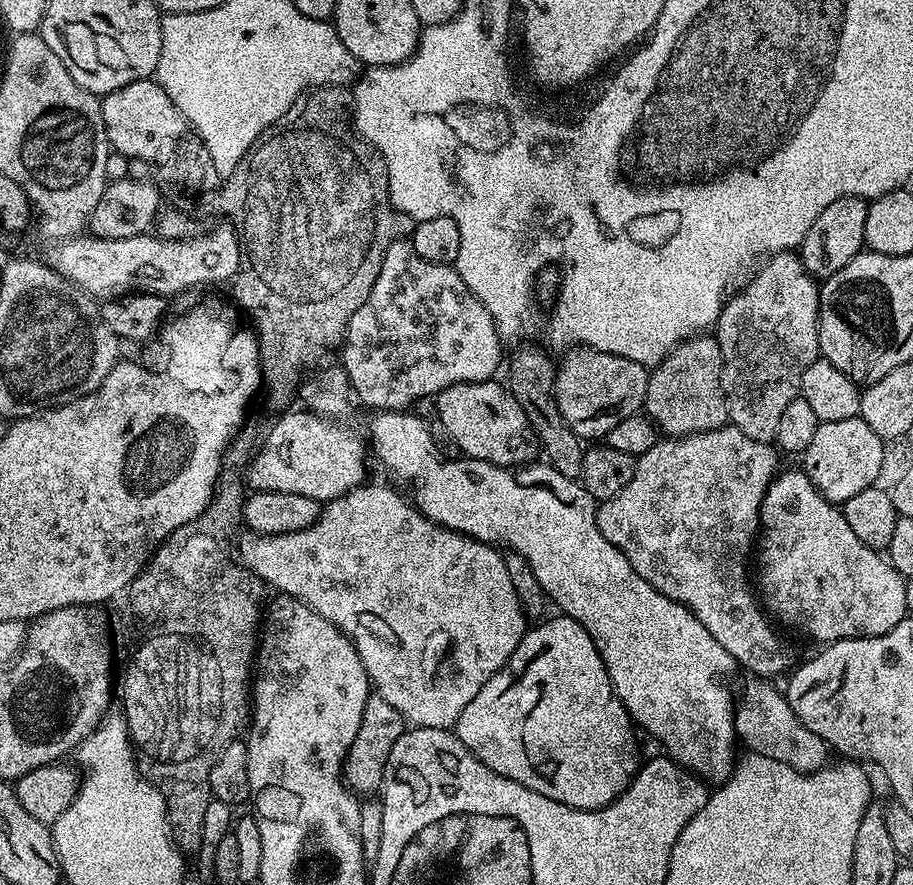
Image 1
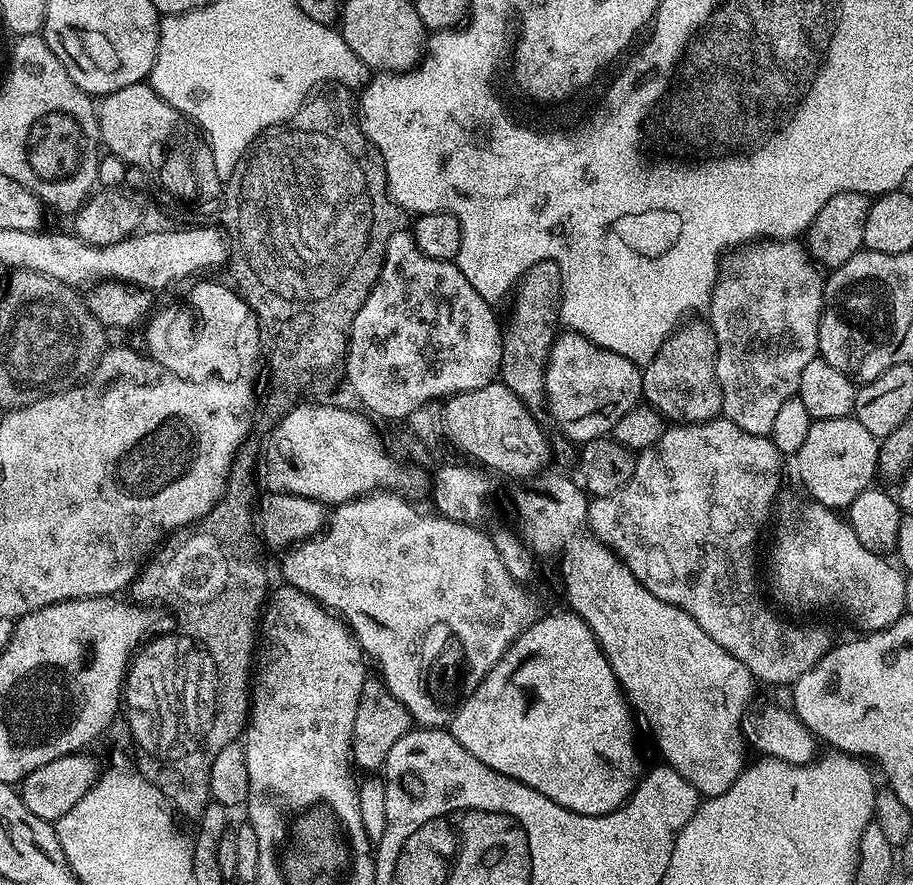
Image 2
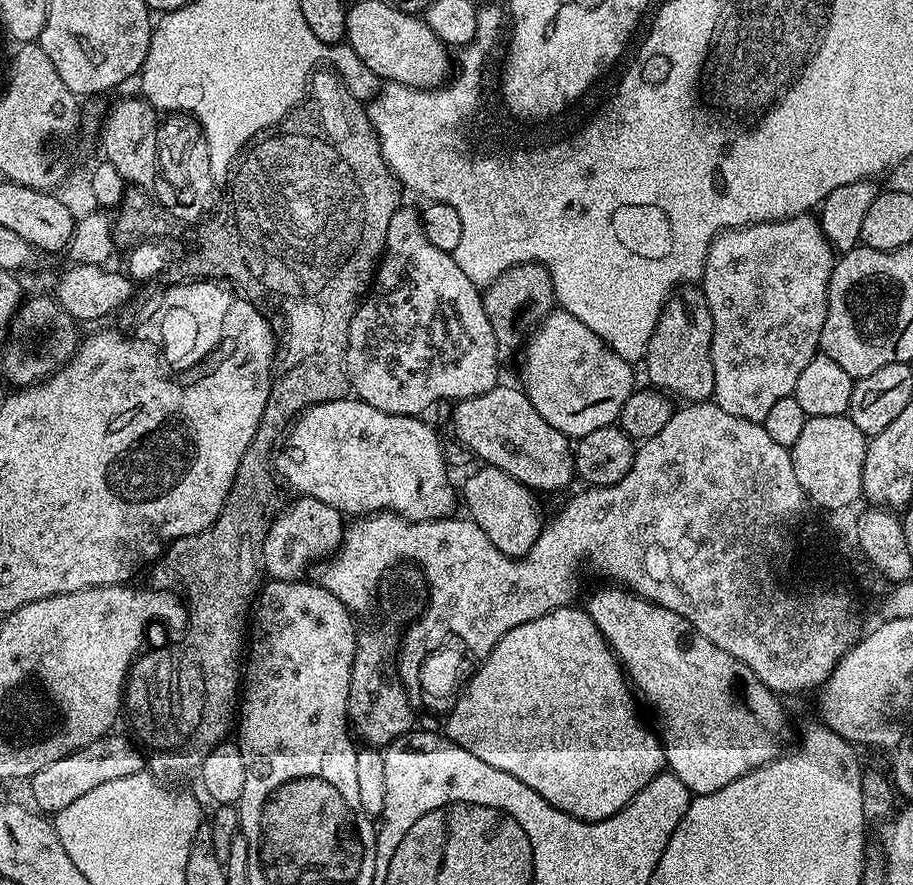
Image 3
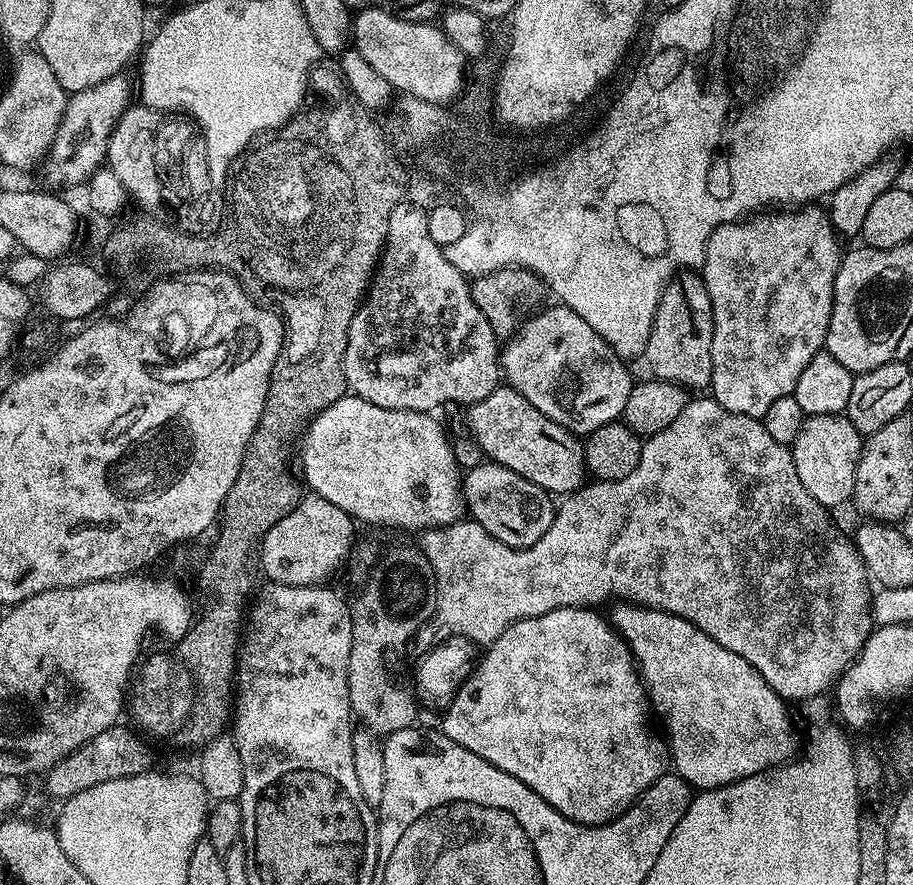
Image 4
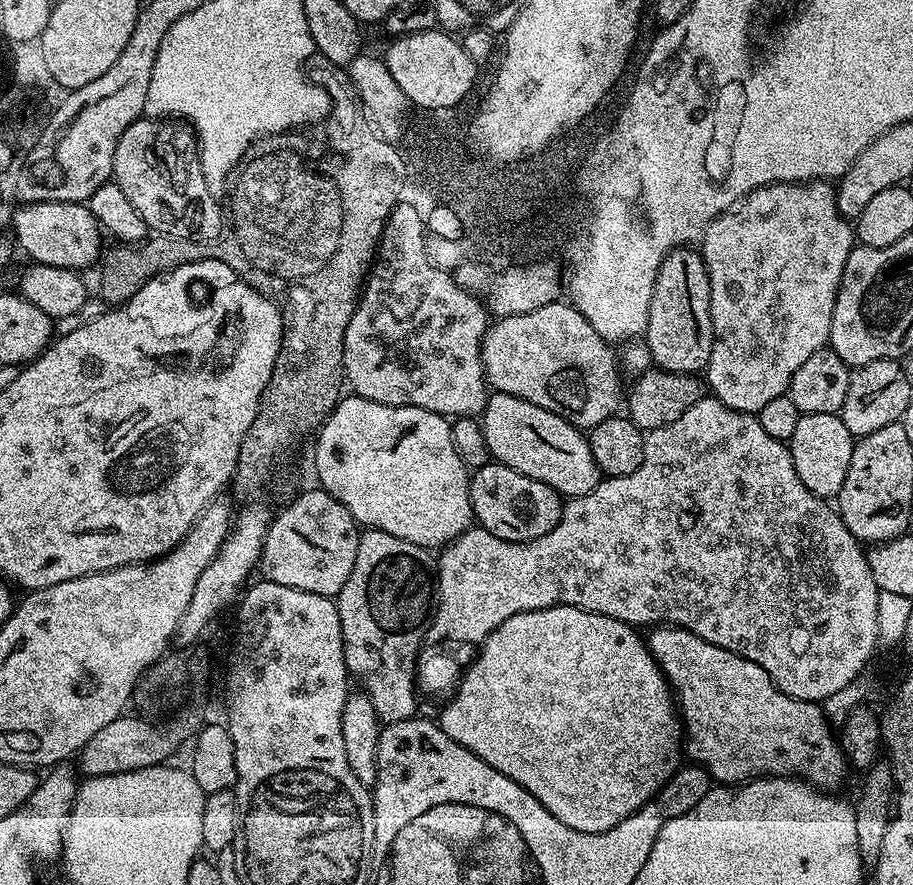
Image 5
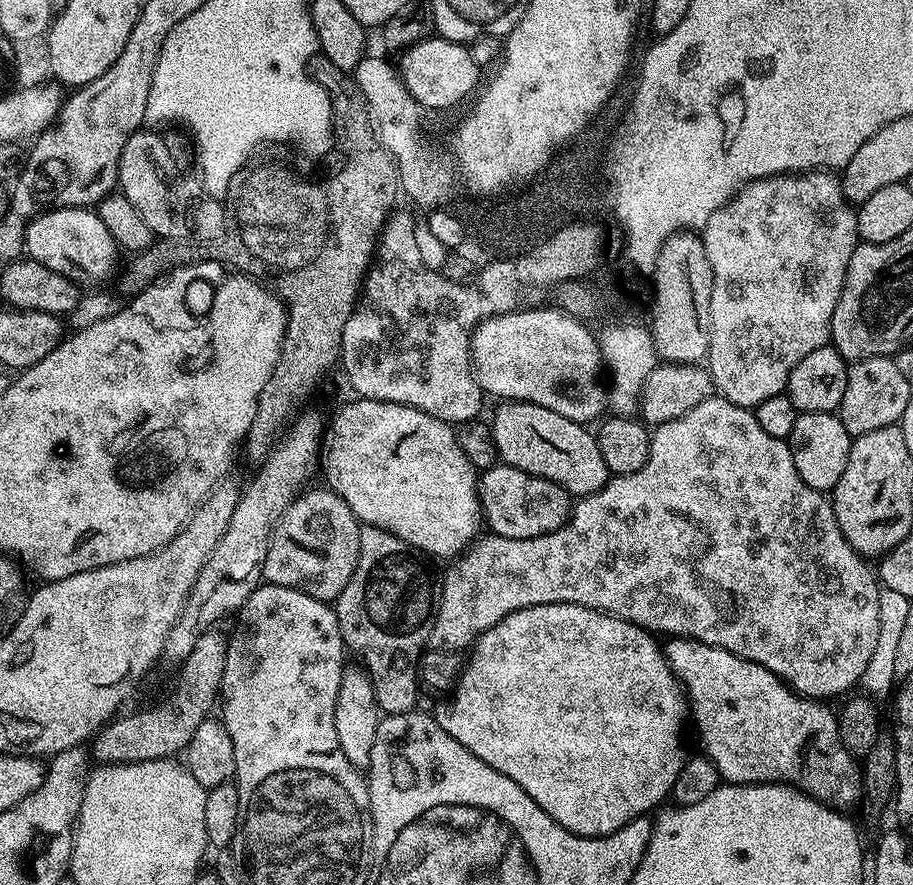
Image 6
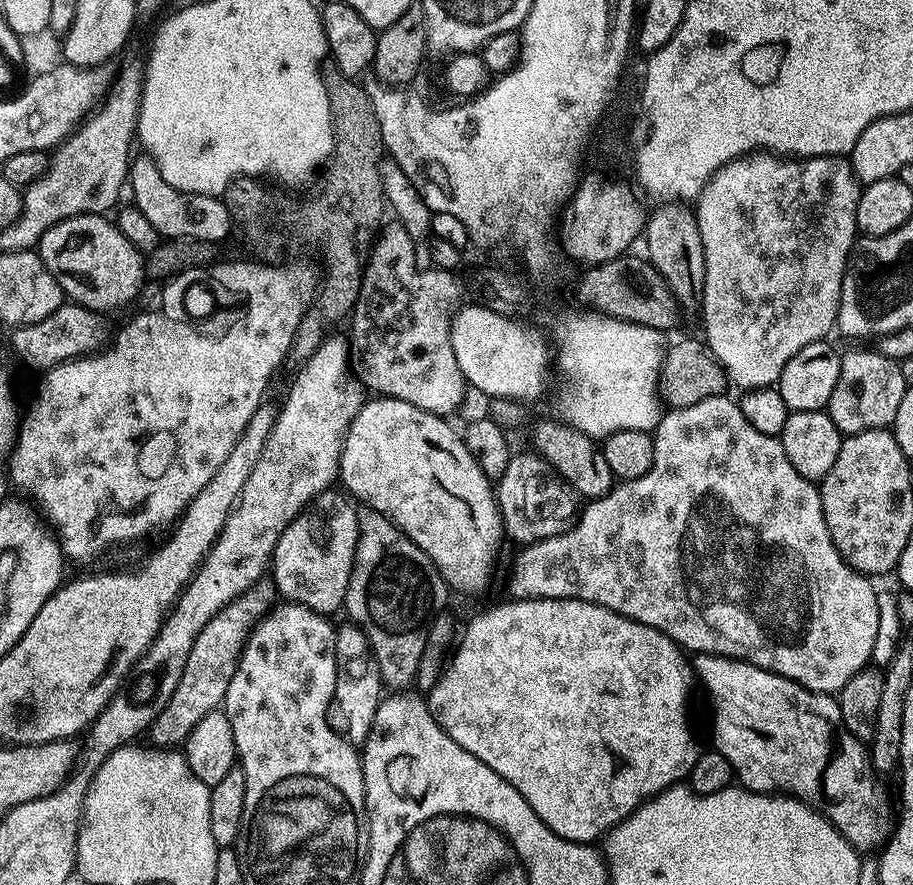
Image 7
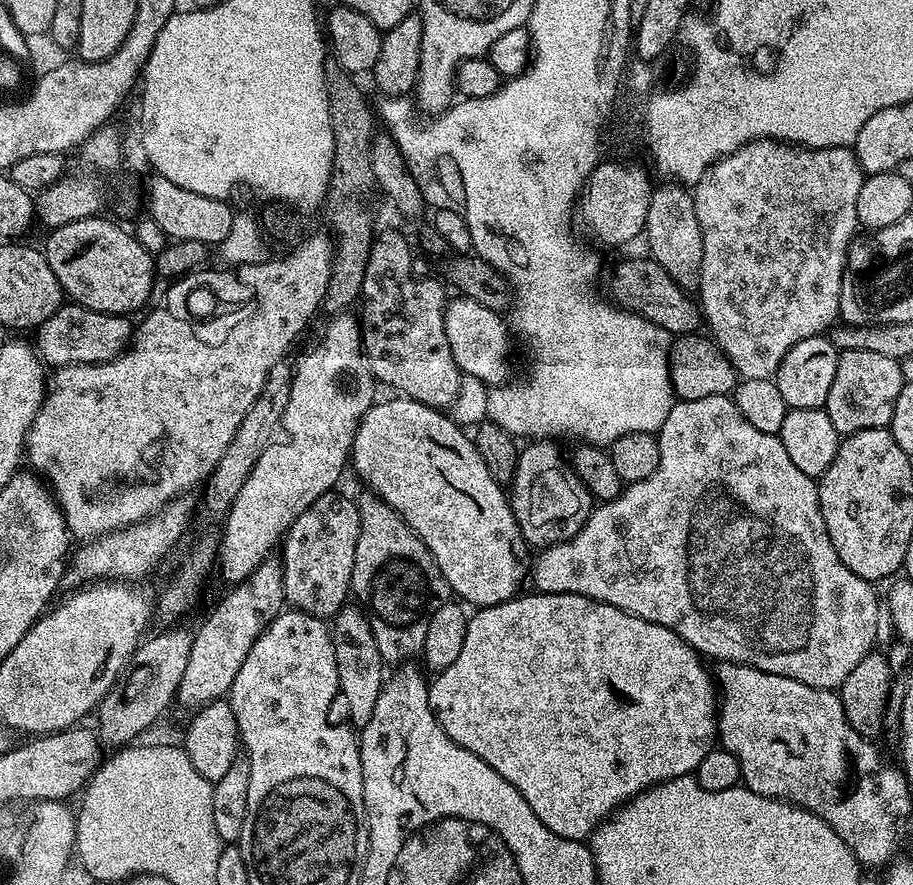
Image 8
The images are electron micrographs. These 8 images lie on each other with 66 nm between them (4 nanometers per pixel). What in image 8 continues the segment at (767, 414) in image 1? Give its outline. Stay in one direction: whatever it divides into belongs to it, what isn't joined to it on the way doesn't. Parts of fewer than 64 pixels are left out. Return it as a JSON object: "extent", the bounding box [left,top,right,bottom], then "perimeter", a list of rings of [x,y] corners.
{"extent":[694,140,865,380],"perimeter":[[[751,140],[746,146],[716,161],[694,185],[698,226],[702,230],[702,270],[698,303],[711,339],[715,340],[716,345],[723,350],[724,357],[732,363],[737,377],[746,380],[767,380],[775,377],[782,358],[786,358],[786,354],[794,345],[811,336],[827,333],[837,323],[840,315],[842,278],[848,262],[848,246],[853,243],[857,235],[855,232],[858,232],[858,190],[862,190],[865,175],[851,147],[802,148],[779,140]]]}

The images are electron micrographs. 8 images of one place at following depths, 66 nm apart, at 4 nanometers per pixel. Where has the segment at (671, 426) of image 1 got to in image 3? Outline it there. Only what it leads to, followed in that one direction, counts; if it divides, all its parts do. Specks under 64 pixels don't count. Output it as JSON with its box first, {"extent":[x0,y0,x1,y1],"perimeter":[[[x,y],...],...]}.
{"extent":[642,286,714,402],"perimeter":[[[696,286],[681,287],[668,297],[648,343],[648,355],[642,361],[643,367],[648,367],[647,383],[680,402],[711,401],[714,390],[713,334],[714,322],[710,306],[704,302],[703,291]]]}

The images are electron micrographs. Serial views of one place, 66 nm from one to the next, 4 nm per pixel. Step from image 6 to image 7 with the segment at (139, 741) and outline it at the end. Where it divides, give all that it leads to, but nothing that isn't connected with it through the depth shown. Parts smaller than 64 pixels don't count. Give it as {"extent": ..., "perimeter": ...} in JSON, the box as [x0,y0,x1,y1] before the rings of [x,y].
{"extent":[150,582,277,750],"perimeter":[[[261,582],[234,598],[222,611],[214,614],[214,618],[206,622],[206,626],[202,626],[202,634],[194,638],[190,658],[186,658],[186,670],[182,670],[178,690],[174,690],[170,702],[162,710],[162,714],[154,718],[150,727],[151,743],[155,747],[172,750],[183,745],[194,726],[198,726],[198,722],[202,722],[206,714],[217,711],[223,705],[226,686],[230,686],[230,678],[234,678],[234,670],[238,666],[248,635],[256,621],[269,611],[277,596],[275,584]]]}

